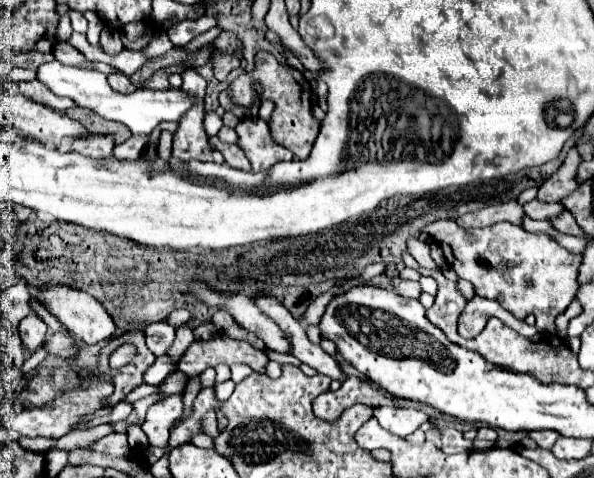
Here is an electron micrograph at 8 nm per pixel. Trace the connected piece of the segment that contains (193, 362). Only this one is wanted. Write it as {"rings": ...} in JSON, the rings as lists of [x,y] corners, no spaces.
{"rings":[[[216,334],[210,340],[196,340],[178,362],[178,370],[188,378],[200,376],[206,368],[218,364],[248,364],[254,372],[266,374],[268,356],[250,342],[234,340],[226,334]]]}

